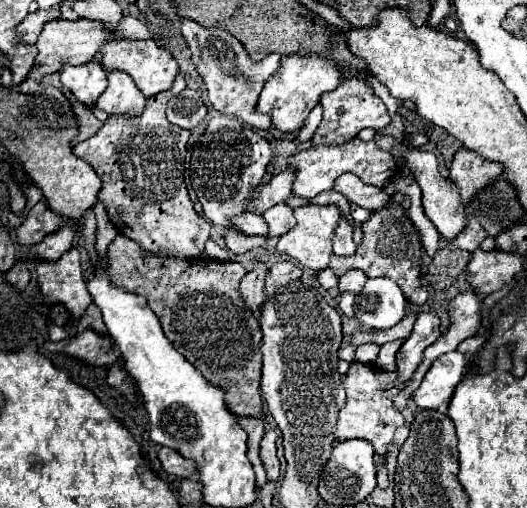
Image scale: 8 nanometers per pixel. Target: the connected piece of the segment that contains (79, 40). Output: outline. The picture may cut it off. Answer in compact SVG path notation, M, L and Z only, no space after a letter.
M53 20L53 28L49 24L45 24L36 42L38 49L37 68L33 67L27 74L27 78L33 77L35 80L41 80L45 75L51 72L57 72L59 68L63 68L63 64L85 64L89 62L99 46L103 42L109 40L109 28L105 28L99 22L91 22L91 20Z

